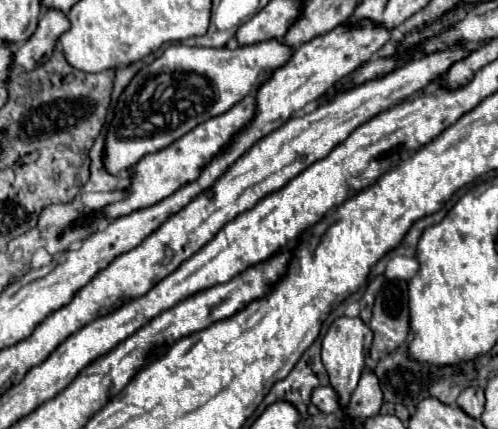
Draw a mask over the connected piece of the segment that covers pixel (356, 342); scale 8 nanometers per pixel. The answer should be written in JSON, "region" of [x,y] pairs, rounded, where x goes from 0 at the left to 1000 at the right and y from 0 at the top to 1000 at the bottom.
{"region":[[[697,737],[677,741],[677,746],[661,760],[657,783],[649,788],[645,839],[649,839],[653,858],[657,858],[665,900],[673,904],[673,914],[677,914],[677,923],[681,923],[681,946],[685,946],[685,956],[697,951],[701,928],[705,928],[709,909],[717,904],[721,876],[725,876],[729,853],[733,853],[733,834],[737,834],[741,811],[745,811],[745,793],[749,793],[749,783],[745,783],[741,760],[737,760],[725,741],[697,741]]]}

